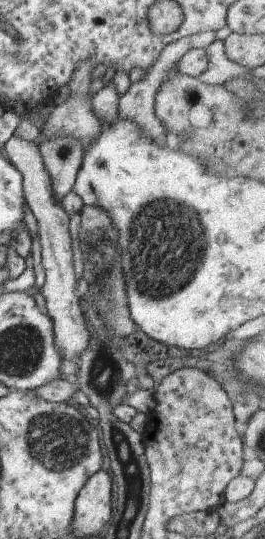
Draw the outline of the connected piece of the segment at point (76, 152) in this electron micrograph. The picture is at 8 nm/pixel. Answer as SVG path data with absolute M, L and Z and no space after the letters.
M42 126L39 132L40 158L43 167L46 167L56 200L61 201L72 191L78 168L82 164L83 150L74 139L47 139Z

